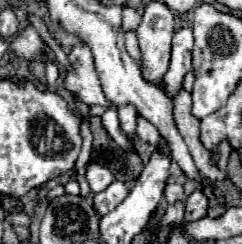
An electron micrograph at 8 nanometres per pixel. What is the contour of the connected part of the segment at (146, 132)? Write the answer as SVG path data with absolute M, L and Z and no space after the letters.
M138 118L138 126L136 126L136 134L138 134L138 138L142 140L142 142L148 142L148 144L152 144L152 146L156 146L158 150L162 148L162 136L160 136L160 132L148 122L148 120L144 120L144 118Z

